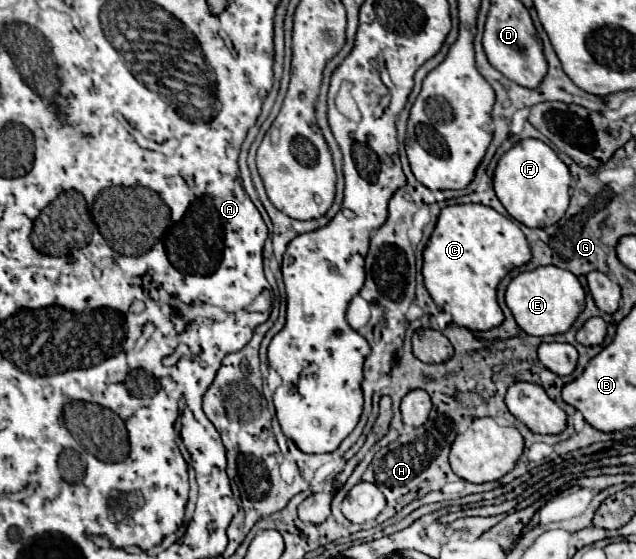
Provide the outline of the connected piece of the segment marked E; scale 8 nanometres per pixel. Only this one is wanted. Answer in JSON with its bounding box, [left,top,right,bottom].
[506,267,584,335]

